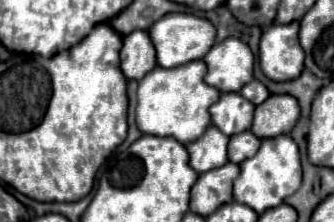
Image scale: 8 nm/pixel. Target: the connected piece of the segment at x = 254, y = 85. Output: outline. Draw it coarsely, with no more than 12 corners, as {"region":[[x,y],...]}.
{"region":[[258,79],[242,87],[240,95],[254,105],[266,101],[270,93]]}

